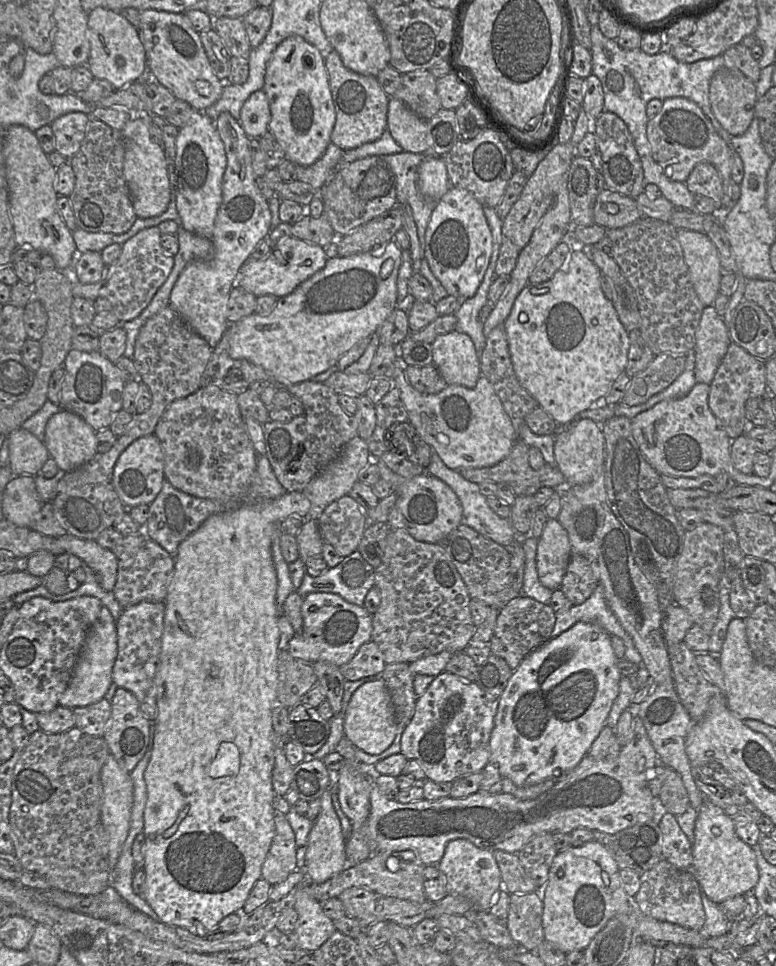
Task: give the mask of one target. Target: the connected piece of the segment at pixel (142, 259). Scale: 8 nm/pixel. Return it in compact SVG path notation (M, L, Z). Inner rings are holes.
M157 226L140 230L122 245L120 256L106 267L100 281L92 284L74 281L73 296L93 301L98 297L107 298L112 305L112 312L120 322L138 317L167 280L174 265L174 256L167 254L161 246L161 235Z

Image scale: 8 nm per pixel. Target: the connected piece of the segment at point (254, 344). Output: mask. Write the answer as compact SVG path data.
M395 241L377 252L360 253L347 257L328 258L323 269L301 283L290 294L278 298L272 312L261 316L255 312L235 323L229 329L229 355L245 359L263 367L276 378L290 383L311 380L336 365L342 355L357 342L377 331L397 307L397 277L402 264L402 251Z

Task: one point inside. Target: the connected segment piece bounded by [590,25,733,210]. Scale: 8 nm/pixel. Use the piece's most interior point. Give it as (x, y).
(630, 78)

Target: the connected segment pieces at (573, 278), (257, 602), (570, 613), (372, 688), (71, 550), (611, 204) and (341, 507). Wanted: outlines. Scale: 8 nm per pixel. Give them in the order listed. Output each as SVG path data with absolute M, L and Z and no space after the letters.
M573 250L569 253L568 261L555 272L553 277L539 284L528 284L517 296L508 318L504 322L506 330L509 352L515 375L520 385L535 398L539 407L544 409L558 425L568 425L575 417L590 409L591 405L610 391L613 383L625 372L627 365L627 355L630 346L629 335L623 324L619 320L613 303L606 298L601 288L601 271L583 250Z
M287 492L285 495L275 499L260 500L255 503L246 504L237 510L223 513L216 513L208 517L200 527L191 533L184 541L182 541L178 547L178 551L175 555L175 566L173 574L168 586L168 593L165 600L165 615L164 615L164 628L162 634L162 646L161 653L158 661L158 667L155 675L155 696L156 696L156 714L155 714L155 732L154 732L154 746L149 763L144 772L144 780L147 788L147 801L144 808L144 825L143 834L145 836L144 844L142 847L143 853L143 871L145 872L145 886L143 892L143 898L150 905L153 911L158 917L158 921L167 925L177 926L187 929L197 935L207 934L211 931L215 931L218 924L222 919L230 914L236 913L241 910L252 890L256 881L261 878L262 865L266 859L273 838L275 836L275 823L274 823L274 808L273 798L275 796L272 787L272 770L274 767L274 744L272 742L272 716L273 709L277 705L277 686L278 686L278 644L280 641L280 631L278 626L278 610L276 606L276 593L277 593L277 572L272 558L271 550L271 538L274 533L275 527L289 516L305 517L311 507L311 503L303 492Z
M598 585L591 596L582 604L555 614L556 620L552 637L559 636L577 622L595 624L610 636L617 636L623 641L625 646L624 660L635 665L642 665L642 657L635 648L632 638L622 628L608 606L602 585Z
M384 680L370 681L359 686L349 701L344 717L344 736L358 749L377 755L393 742L397 729L394 705Z
M69 533L57 537L65 553L79 557L91 569L102 574L101 586L106 591L115 587L118 572L118 558L107 548L101 547L96 540L78 538Z
M605 188L597 196L593 215L594 222L605 229L628 226L644 217L635 198L609 188Z
M345 495L324 509L317 524L323 542L331 544L345 558L358 550L367 517L361 506L350 495Z

